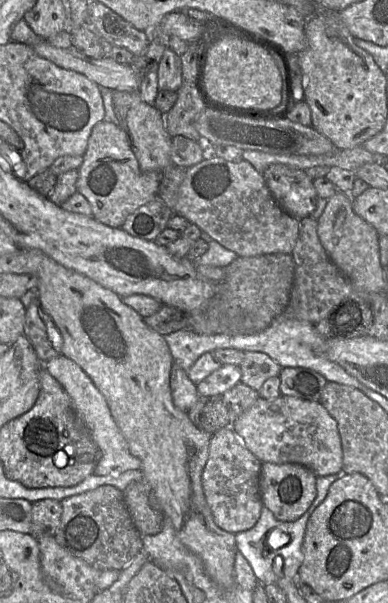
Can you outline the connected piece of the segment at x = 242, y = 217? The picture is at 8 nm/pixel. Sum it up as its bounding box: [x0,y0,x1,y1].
[174,148,300,257]

